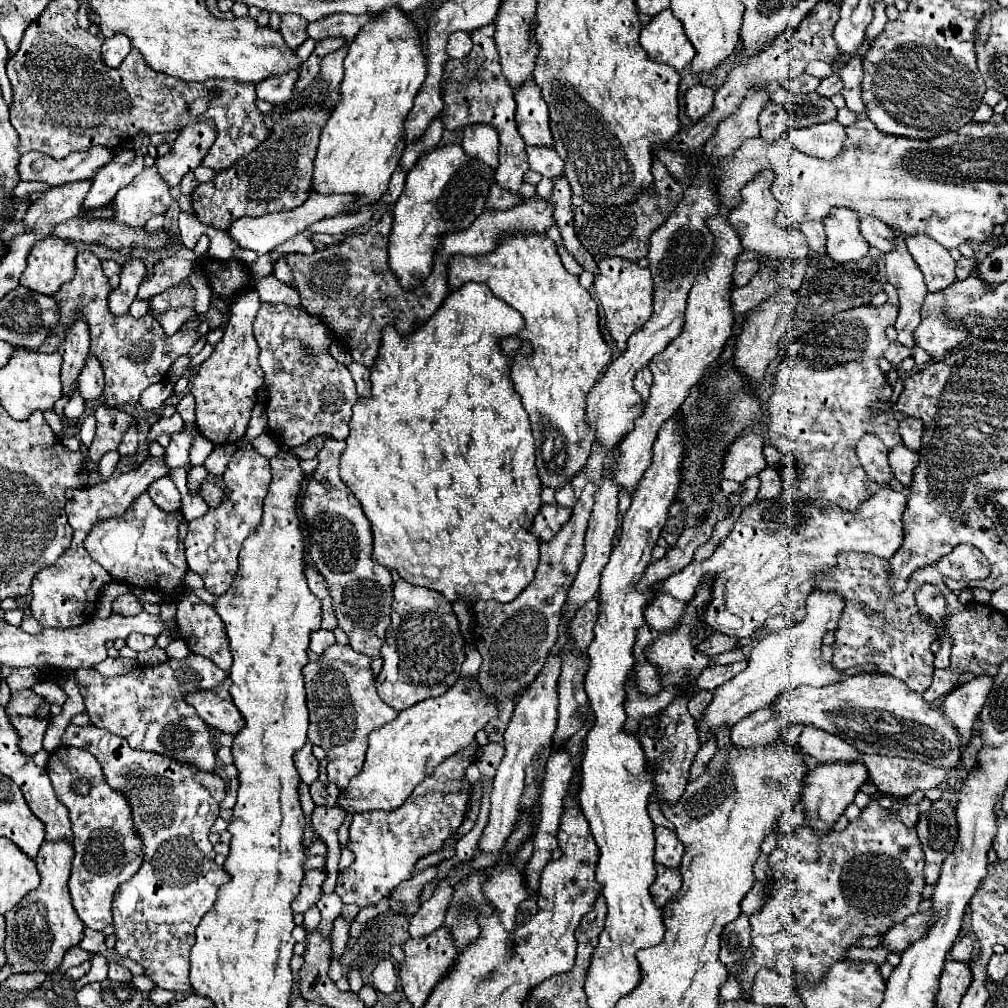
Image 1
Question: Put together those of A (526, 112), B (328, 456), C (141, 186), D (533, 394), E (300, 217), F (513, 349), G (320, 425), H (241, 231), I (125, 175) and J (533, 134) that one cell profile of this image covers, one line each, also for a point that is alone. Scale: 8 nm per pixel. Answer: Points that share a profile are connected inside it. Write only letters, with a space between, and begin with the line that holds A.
A J
B
C
D F
E H
G
I

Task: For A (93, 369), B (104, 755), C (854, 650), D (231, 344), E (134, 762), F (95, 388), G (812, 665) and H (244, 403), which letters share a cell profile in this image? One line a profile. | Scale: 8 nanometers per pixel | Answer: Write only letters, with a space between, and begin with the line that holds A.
A F
B E
C
D H
G

